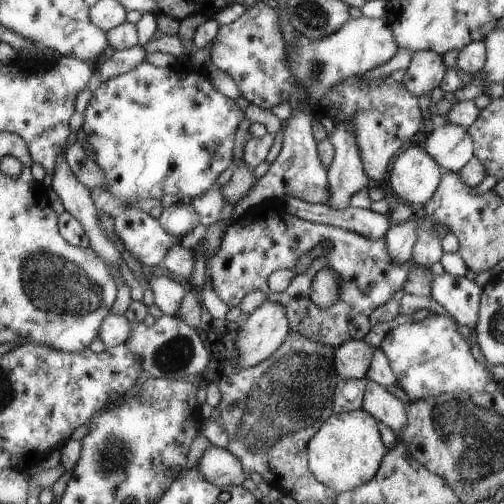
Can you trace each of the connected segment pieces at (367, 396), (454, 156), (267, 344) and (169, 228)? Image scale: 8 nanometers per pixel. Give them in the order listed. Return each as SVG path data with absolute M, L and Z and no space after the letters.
M366 380L361 408L388 426L396 438L406 425L407 403L399 401L374 381Z
M445 123L426 135L424 150L439 166L458 172L473 153L469 131L462 126Z
M266 300L249 315L242 328L236 330L235 344L238 354L236 364L245 369L270 357L285 340L287 333L290 332L290 326L285 307L281 303Z
M179 201L163 208L158 221L167 234L181 238L197 226L201 219L194 207Z

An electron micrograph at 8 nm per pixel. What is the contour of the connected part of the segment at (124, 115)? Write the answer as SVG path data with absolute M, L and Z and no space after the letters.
M143 60L129 72L102 81L92 92L84 108L80 138L88 143L94 162L102 170L103 190L109 192L109 196L160 200L163 196L175 195L193 199L207 188L213 188L215 178L231 165L235 128L243 113L231 98L213 90L209 80L193 72L193 68L183 76L183 65L179 63L168 69Z

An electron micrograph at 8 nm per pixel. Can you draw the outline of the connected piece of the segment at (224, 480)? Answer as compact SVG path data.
M207 446L196 464L198 473L211 484L240 485L245 479L245 472L238 458L226 448Z

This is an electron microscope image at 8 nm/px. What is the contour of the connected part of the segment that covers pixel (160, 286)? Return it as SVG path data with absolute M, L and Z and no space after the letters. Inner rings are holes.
M163 275L148 280L147 287L153 293L154 304L163 315L173 316L180 304L187 287L178 280L174 281Z

